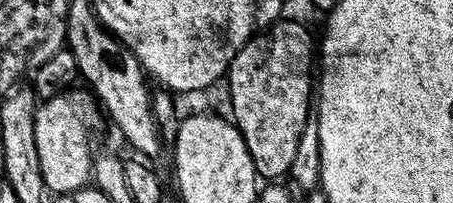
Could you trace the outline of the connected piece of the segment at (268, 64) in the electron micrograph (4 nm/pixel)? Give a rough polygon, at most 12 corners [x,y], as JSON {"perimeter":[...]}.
{"perimeter":[[280,18],[225,73],[256,177],[286,177],[313,112],[311,36]]}

